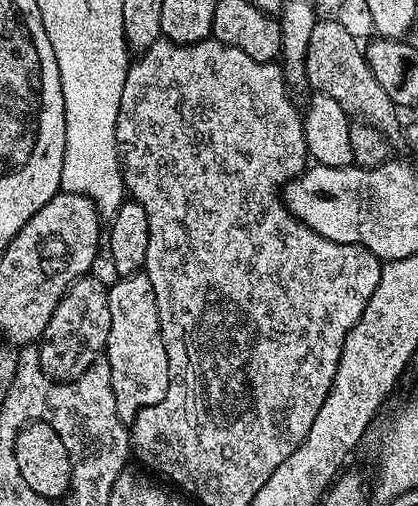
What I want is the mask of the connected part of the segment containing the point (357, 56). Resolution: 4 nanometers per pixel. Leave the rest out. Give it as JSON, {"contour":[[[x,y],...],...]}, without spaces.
{"contour":[[[321,18],[314,25],[314,33],[310,33],[308,52],[304,62],[308,84],[313,92],[334,97],[338,105],[350,117],[359,117],[363,122],[374,125],[374,129],[381,131],[390,141],[399,140],[402,135],[402,120],[400,121],[398,108],[392,99],[374,81],[374,73],[370,73],[370,65],[366,61],[361,44],[334,18]]]}

